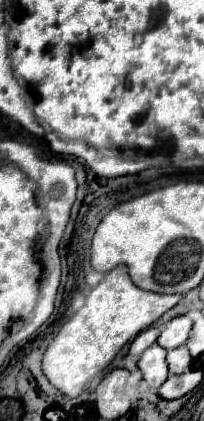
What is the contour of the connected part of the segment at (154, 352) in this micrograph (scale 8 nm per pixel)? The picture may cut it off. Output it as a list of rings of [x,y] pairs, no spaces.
[[[153,344],[139,358],[139,370],[141,370],[145,382],[153,388],[159,388],[169,376],[165,354],[167,354],[165,348],[159,348],[159,344]]]

